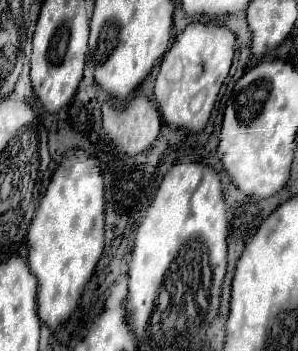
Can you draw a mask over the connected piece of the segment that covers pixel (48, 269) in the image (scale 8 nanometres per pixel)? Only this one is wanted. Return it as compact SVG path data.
M76 152L66 154L40 200L26 240L28 266L38 278L38 316L46 326L58 328L78 308L82 290L104 248L104 184L94 158Z

